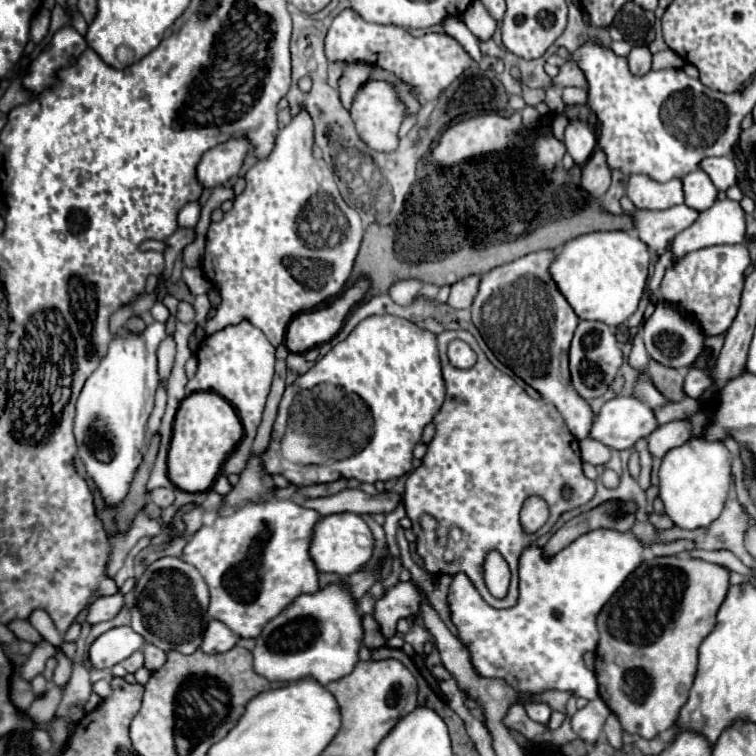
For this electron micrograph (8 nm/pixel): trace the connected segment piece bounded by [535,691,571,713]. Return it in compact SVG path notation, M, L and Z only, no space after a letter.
M549 691L549 693L543 693L543 695L537 695L535 701L545 701L551 705L551 709L555 711L563 711L565 713L565 703L567 699L571 697L571 693L561 693L561 691Z

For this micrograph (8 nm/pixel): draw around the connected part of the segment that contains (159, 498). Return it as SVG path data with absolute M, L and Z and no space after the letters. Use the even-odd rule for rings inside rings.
M153 489L147 497L149 497L149 501L153 501L161 509L169 507L175 501L175 493L171 489Z

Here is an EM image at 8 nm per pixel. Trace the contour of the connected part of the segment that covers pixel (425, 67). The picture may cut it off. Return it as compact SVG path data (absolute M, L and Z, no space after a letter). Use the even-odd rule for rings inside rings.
M343 9L333 19L325 37L325 55L329 61L377 63L379 67L395 73L399 79L411 83L417 89L421 103L435 99L473 63L467 51L445 33L427 33L423 37L413 37L397 25L369 23L361 19L361 15L353 9Z

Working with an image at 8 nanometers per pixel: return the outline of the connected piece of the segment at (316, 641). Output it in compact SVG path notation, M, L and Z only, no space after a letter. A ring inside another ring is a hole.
M345 583L327 585L313 595L299 595L275 619L271 619L255 639L253 669L269 681L315 679L321 685L349 675L361 647L361 613Z

